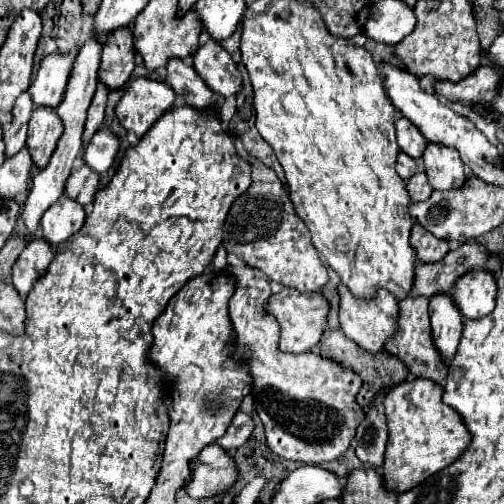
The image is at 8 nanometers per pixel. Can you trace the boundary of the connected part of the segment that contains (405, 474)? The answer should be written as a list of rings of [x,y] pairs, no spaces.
[[[433,380],[401,382],[385,394],[383,404],[389,428],[385,462],[381,468],[385,488],[395,490],[397,494],[415,488],[431,474],[455,462],[471,442],[463,418],[453,408],[447,408],[441,396],[443,388],[439,388]]]

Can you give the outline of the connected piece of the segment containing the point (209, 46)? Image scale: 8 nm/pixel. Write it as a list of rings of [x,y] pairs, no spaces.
[[[209,40],[193,54],[193,66],[207,86],[219,96],[235,96],[241,90],[241,72],[233,64],[231,56],[215,42]]]

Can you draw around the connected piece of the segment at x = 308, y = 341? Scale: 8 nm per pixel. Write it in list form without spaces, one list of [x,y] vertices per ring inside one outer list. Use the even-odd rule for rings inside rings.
[[[281,288],[277,294],[271,294],[265,306],[265,312],[275,316],[275,320],[281,326],[281,336],[279,336],[279,348],[283,352],[309,352],[317,346],[323,334],[323,322],[327,320],[329,304],[327,300],[317,292],[317,294],[301,294],[295,288]]]

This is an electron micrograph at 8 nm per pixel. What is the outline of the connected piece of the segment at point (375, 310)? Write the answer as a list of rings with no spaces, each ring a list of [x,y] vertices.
[[[339,284],[339,324],[345,336],[349,336],[353,342],[357,342],[361,348],[365,348],[371,354],[377,354],[383,350],[387,336],[395,334],[395,320],[397,320],[397,298],[387,290],[377,290],[371,300],[357,298],[351,294],[351,290],[345,284]]]

